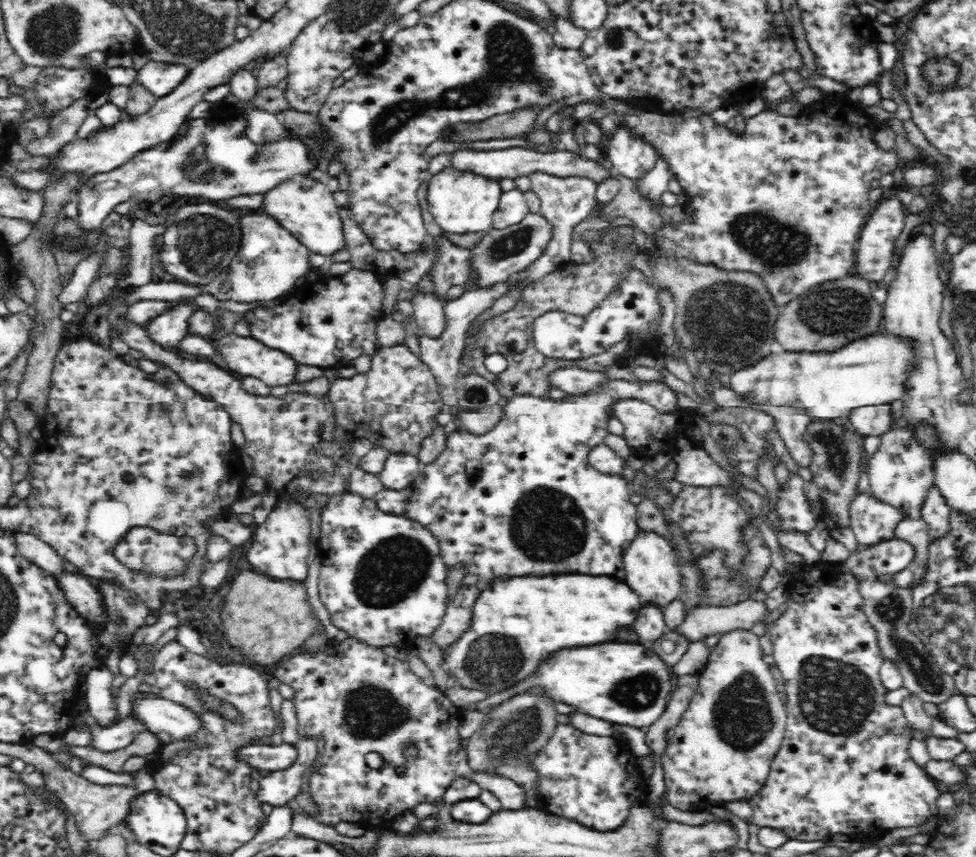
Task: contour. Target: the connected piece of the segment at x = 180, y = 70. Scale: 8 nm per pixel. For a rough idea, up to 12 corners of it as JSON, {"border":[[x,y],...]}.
{"border":[[151,60],[135,70],[132,85],[155,97],[184,78],[186,66]]}

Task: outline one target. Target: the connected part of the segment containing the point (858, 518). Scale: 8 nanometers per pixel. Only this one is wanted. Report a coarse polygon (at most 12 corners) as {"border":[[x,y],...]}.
{"border":[[856,492],[849,527],[866,544],[893,536],[906,507]]}

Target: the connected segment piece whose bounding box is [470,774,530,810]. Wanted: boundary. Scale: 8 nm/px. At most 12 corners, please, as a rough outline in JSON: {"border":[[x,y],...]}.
{"border":[[470,774],[506,810],[530,809],[527,792],[501,776]]}

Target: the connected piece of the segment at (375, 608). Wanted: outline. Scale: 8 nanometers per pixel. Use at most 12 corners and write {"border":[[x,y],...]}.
{"border":[[321,511],[318,600],[382,647],[432,636],[448,563],[418,519]]}

